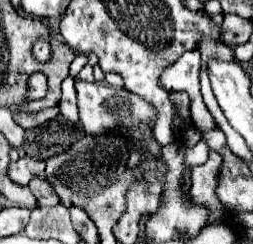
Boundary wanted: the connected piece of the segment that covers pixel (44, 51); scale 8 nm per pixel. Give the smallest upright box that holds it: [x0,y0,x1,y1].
[33,40,51,62]

